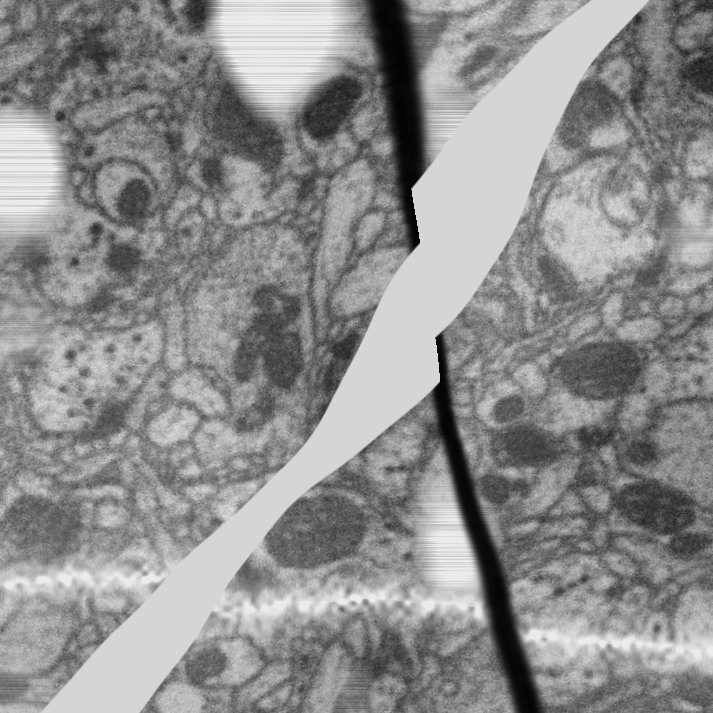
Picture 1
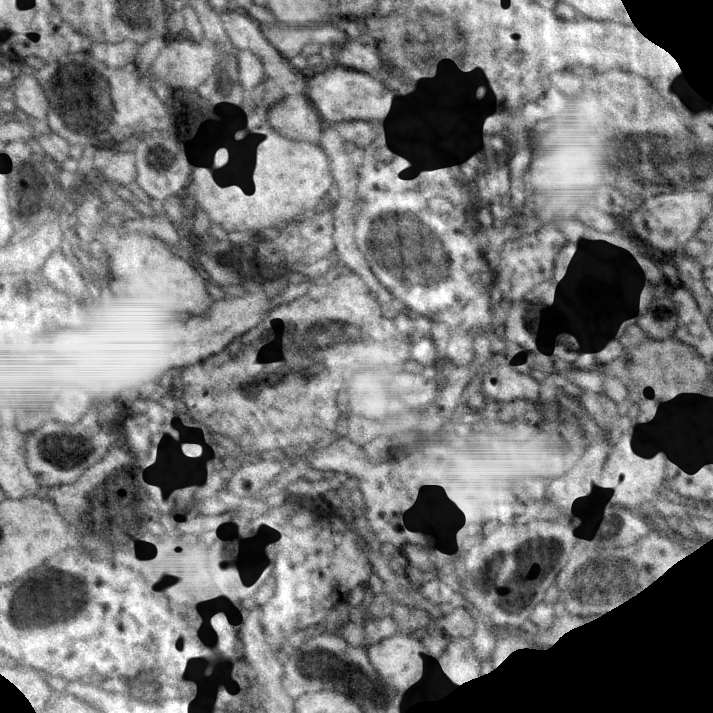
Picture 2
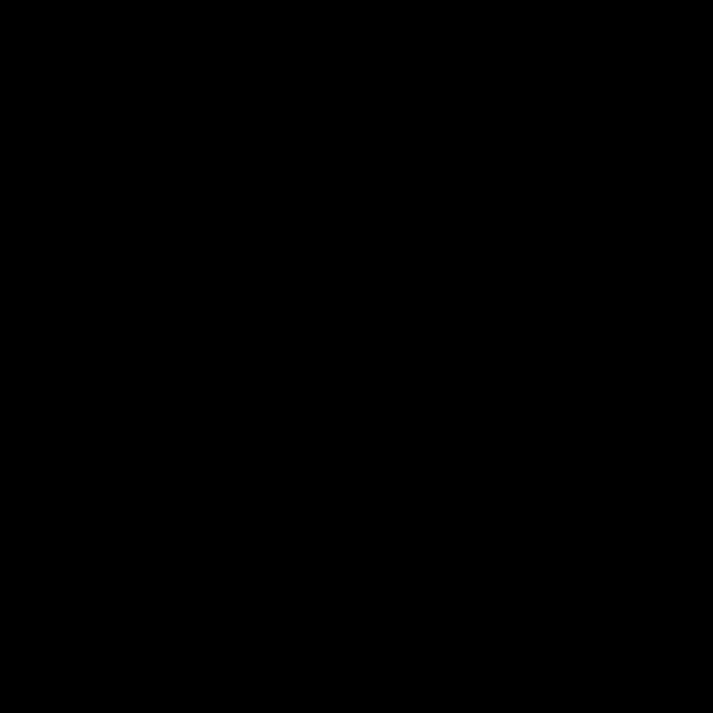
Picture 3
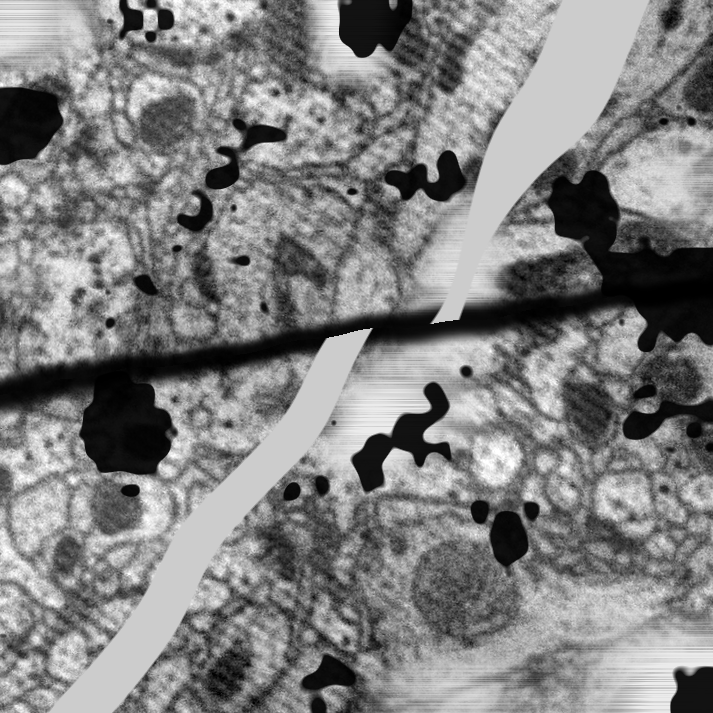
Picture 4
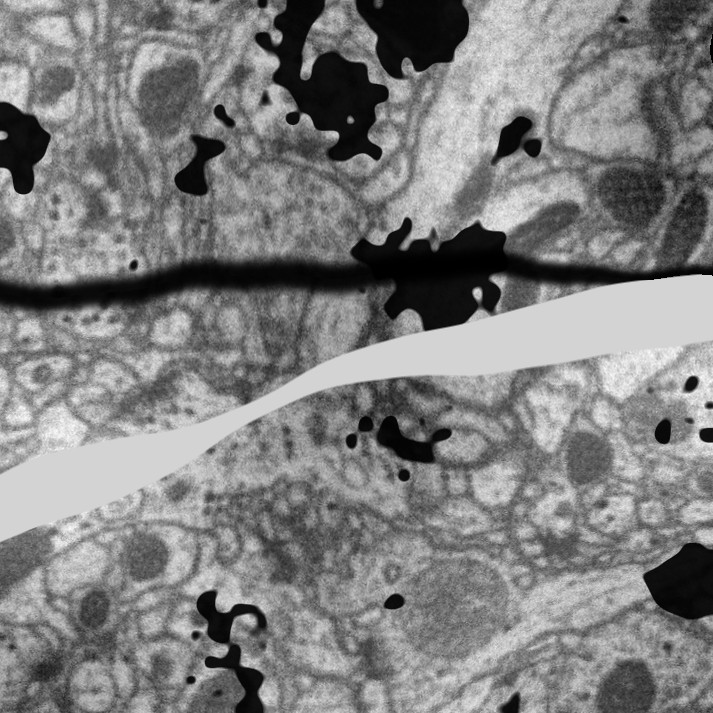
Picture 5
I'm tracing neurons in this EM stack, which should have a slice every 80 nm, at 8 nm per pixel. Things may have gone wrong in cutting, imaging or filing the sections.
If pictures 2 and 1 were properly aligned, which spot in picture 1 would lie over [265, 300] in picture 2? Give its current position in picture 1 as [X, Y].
[321, 358]

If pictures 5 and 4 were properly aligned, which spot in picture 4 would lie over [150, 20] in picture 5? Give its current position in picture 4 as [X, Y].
[146, 48]

